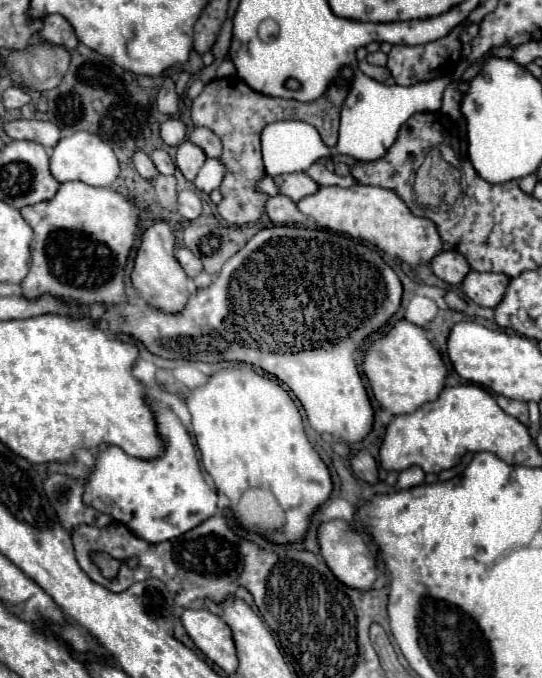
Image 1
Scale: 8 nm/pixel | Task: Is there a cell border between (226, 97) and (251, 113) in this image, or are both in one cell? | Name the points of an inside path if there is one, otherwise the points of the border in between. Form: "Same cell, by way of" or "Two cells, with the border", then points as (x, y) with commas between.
Same cell, by way of (241, 104)

